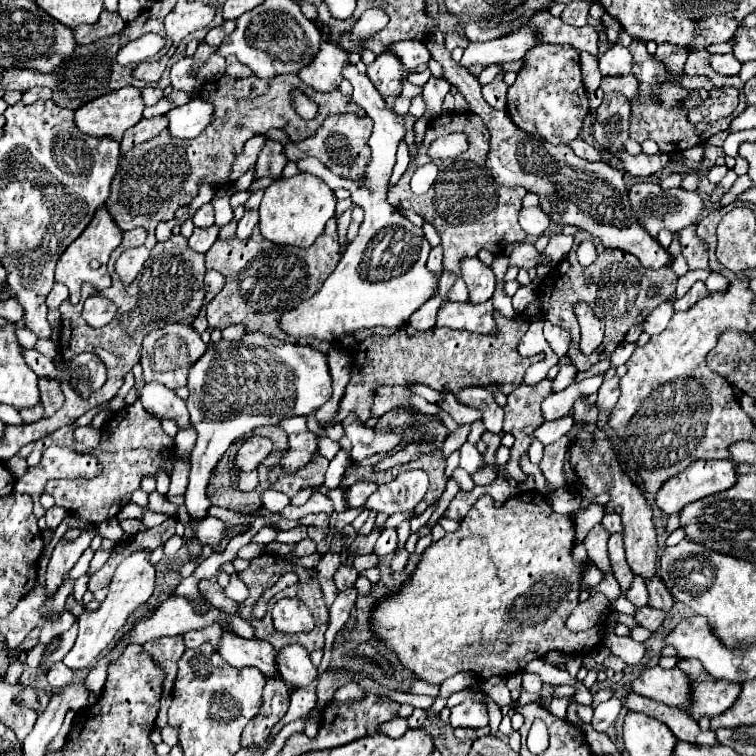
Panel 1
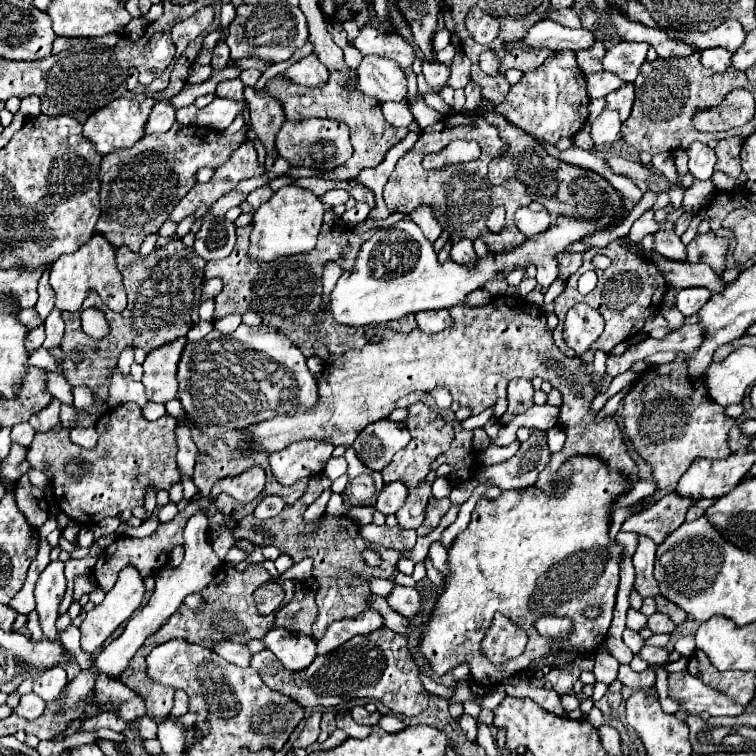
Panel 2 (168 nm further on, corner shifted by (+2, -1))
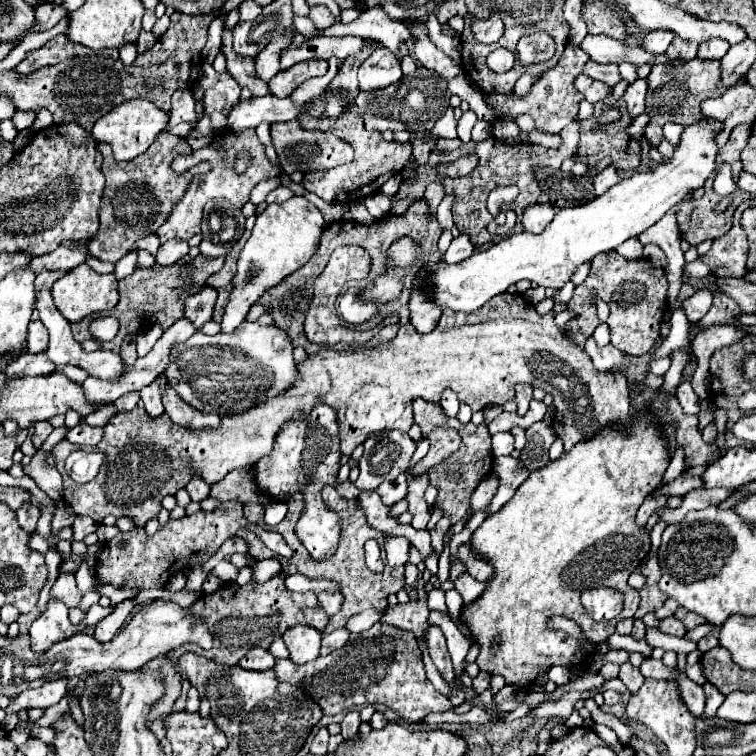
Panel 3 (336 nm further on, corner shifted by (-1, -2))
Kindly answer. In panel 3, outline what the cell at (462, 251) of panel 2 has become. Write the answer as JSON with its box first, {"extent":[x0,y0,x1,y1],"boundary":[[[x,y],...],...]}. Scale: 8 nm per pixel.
{"extent":[443,235,475,265],"boundary":[[[459,235],[459,237],[455,237],[455,239],[451,241],[449,249],[447,249],[445,255],[443,255],[443,261],[445,261],[447,265],[453,265],[453,261],[465,261],[465,259],[469,259],[473,251],[475,251],[475,247],[471,245],[469,237],[467,237],[467,235]]]}

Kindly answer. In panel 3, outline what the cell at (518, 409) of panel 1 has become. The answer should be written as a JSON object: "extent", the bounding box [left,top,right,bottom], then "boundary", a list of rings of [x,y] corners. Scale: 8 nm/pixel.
{"extent":[515,383,533,415],"boundary":[[[523,383],[523,385],[517,385],[515,391],[517,391],[515,401],[517,401],[517,405],[519,405],[517,415],[525,415],[527,409],[529,409],[529,403],[531,403],[531,399],[533,399],[533,387],[527,385],[527,383]]]}

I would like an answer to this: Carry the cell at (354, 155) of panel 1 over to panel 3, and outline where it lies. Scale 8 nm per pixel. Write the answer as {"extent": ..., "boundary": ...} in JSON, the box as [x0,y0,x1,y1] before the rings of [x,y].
{"extent":[271,119,353,175],"boundary":[[[297,119],[287,121],[287,123],[273,123],[271,125],[271,139],[273,139],[273,147],[277,151],[279,163],[287,175],[291,175],[293,171],[303,171],[303,173],[327,171],[337,165],[349,163],[353,157],[351,145],[347,145],[345,141],[339,141],[339,137],[335,137],[333,133],[301,129],[301,123]]]}

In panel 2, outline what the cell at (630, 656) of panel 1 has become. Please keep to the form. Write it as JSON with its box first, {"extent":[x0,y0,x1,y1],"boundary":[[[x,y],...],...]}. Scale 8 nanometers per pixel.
{"extent":[636,646,668,664],"boundary":[[[642,646],[642,650],[636,656],[640,656],[642,660],[646,660],[648,664],[666,664],[668,662],[668,652],[664,648]]]}

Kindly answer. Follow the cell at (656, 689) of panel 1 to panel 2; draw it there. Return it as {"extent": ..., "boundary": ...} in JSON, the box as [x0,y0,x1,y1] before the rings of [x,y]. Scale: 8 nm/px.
{"extent":[668,670,744,716],"boundary":[[[686,670],[668,676],[668,694],[680,704],[680,712],[698,716],[708,712],[710,716],[740,716],[744,706],[732,704],[724,694],[704,686],[702,680],[690,676]]]}

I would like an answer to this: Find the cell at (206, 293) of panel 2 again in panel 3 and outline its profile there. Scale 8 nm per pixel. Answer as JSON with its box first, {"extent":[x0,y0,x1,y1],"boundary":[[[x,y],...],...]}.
{"extent":[185,287,217,329],"boundary":[[[205,287],[201,291],[197,291],[195,295],[185,299],[185,317],[197,327],[201,329],[203,323],[211,321],[211,313],[213,313],[213,305],[215,305],[217,293],[211,287]]]}

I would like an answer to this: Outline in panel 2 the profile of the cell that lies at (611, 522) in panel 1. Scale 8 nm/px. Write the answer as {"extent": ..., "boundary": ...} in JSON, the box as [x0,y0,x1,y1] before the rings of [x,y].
{"extent":[620,494,694,544],"boundary":[[[668,494],[648,510],[626,518],[620,530],[646,534],[656,544],[662,544],[668,534],[672,534],[678,526],[682,526],[686,510],[692,502],[694,500],[680,500],[680,496],[676,494]]]}

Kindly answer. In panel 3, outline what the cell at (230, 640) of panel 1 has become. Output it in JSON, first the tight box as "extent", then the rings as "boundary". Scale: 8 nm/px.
{"extent":[275,623,453,725],"boundary":[[[377,623],[359,635],[351,635],[345,647],[307,665],[295,665],[291,659],[279,659],[275,663],[275,673],[279,681],[305,689],[313,701],[319,703],[325,715],[347,713],[351,709],[361,709],[363,705],[385,705],[415,725],[427,713],[449,711],[453,707],[451,701],[435,691],[431,681],[425,677],[415,635],[387,623]]]}

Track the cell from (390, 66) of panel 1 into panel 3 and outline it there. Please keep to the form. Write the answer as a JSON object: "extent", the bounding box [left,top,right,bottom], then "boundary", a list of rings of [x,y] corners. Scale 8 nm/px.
{"extent":[359,47,403,91],"boundary":[[[377,47],[375,53],[359,67],[359,89],[373,91],[383,89],[403,77],[399,59],[385,47]]]}

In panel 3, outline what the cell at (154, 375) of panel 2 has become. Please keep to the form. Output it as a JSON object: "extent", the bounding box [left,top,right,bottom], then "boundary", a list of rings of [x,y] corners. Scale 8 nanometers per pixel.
{"extent":[139,375,167,417],"boundary":[[[163,375],[161,377],[157,377],[151,385],[147,385],[147,387],[143,387],[141,391],[139,391],[139,395],[141,395],[141,401],[143,401],[143,405],[145,405],[145,411],[149,413],[149,417],[159,417],[159,415],[163,415],[163,403],[161,403],[161,393],[163,393],[163,389],[167,387],[167,381],[163,379]]]}

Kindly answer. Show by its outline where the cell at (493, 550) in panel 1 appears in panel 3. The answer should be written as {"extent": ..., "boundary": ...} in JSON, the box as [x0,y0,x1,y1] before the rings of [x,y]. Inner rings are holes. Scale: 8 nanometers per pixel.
{"extent":[463,407,671,691],"boundary":[[[645,407],[627,425],[607,425],[595,433],[595,437],[577,443],[569,453],[563,453],[559,459],[551,461],[539,471],[533,471],[529,479],[515,491],[513,499],[501,511],[483,521],[483,525],[473,533],[471,541],[475,541],[475,549],[483,549],[481,559],[495,567],[495,577],[487,583],[485,593],[463,609],[463,623],[467,623],[473,639],[481,645],[477,665],[483,671],[491,675],[501,673],[501,667],[497,667],[497,655],[491,651],[493,639],[499,637],[511,647],[511,667],[503,667],[505,683],[513,685],[517,691],[531,689],[535,681],[555,665],[583,667],[587,663],[587,653],[581,649],[581,643],[565,631],[551,631],[547,627],[549,617],[567,615],[579,623],[585,641],[599,645],[615,633],[615,627],[621,619],[635,615],[639,597],[637,591],[627,585],[627,579],[639,567],[639,563],[643,563],[651,549],[649,531],[647,527],[639,527],[635,523],[635,513],[643,499],[655,487],[659,487],[669,461],[671,455],[663,437],[663,427],[659,419]],[[583,585],[615,587],[625,595],[623,611],[611,621],[591,619],[581,603]]]}

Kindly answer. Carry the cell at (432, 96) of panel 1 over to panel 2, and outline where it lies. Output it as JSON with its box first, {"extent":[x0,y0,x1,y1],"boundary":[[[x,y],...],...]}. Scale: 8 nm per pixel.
{"extent":[422,62,450,90],"boundary":[[[424,62],[424,64],[422,64],[422,72],[424,72],[424,78],[426,78],[426,82],[428,82],[428,86],[430,86],[432,90],[442,88],[442,86],[448,82],[448,76],[450,76],[448,66],[444,66],[444,64],[440,64],[440,62],[436,62],[436,64]]]}

